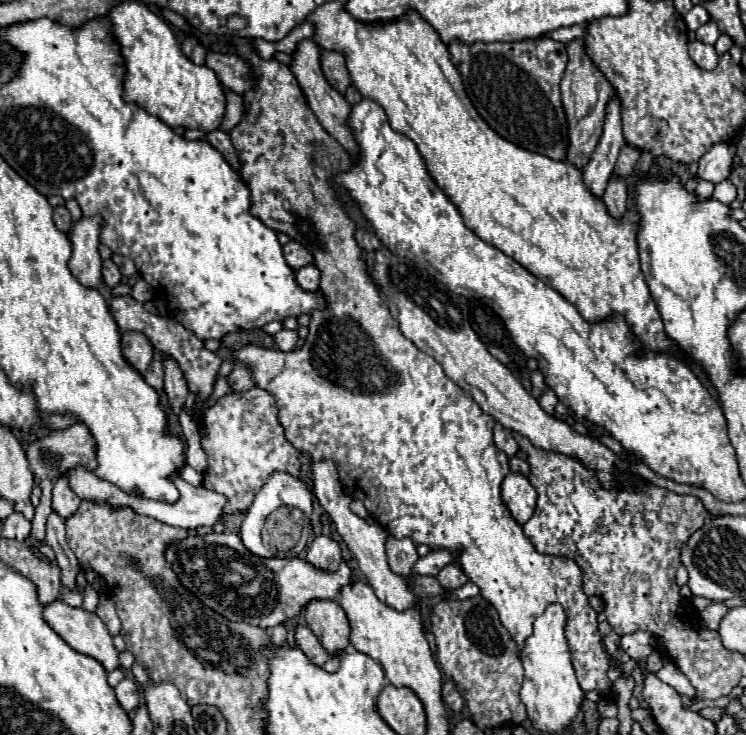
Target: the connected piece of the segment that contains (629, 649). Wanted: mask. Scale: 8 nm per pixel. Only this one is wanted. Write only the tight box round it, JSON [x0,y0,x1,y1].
[620,631,656,661]

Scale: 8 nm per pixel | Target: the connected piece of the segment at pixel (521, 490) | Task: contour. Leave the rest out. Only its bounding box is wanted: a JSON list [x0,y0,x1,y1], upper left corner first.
[502,473,536,525]

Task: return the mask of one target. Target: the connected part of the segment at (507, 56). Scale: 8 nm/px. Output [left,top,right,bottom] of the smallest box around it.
[448,39,568,161]

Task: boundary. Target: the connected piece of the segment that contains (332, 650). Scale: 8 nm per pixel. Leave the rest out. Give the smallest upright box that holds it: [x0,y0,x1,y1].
[304,601,350,655]

